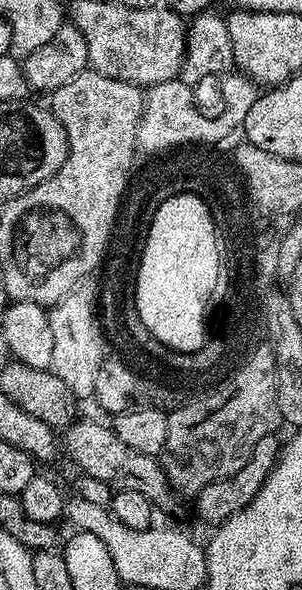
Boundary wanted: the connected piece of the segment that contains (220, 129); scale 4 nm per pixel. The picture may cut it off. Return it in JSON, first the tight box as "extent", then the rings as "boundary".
{"extent":[140,72,258,148],"boundary":[[[236,72],[222,79],[220,112],[214,116],[204,114],[196,104],[193,87],[181,79],[167,80],[153,85],[146,94],[143,114],[140,116],[142,136],[140,142],[146,148],[162,148],[186,140],[213,141],[227,139],[232,131],[239,131],[258,95],[258,88],[247,76]]]}

